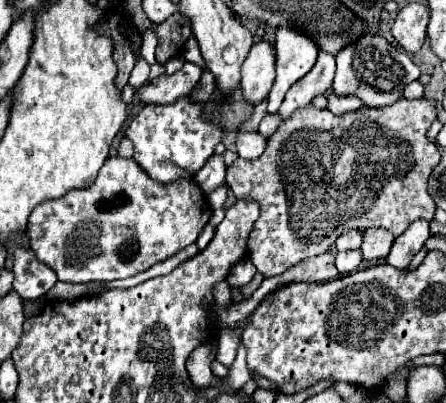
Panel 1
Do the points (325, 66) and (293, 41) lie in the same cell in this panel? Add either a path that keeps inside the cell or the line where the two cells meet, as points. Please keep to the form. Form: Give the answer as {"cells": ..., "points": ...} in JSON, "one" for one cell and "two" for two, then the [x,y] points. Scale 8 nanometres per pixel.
{"cells":"two","points":[[276,113],[281,107],[289,88],[292,88],[293,84],[301,81],[301,78],[314,68],[320,51]]}

